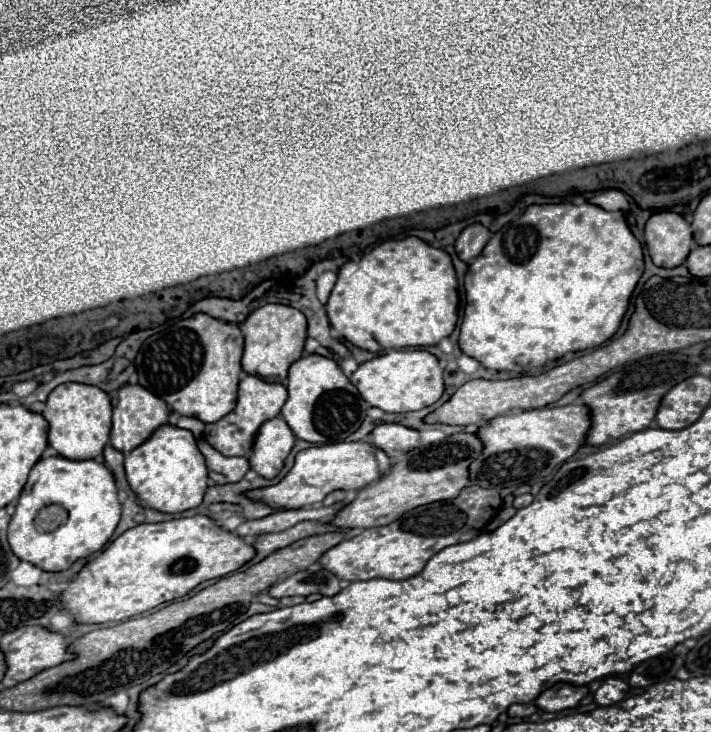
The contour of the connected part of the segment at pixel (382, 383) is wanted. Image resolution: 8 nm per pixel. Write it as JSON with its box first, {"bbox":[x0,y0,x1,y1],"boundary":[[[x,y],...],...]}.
{"bbox":[351,350,443,412],"boundary":[[[389,350],[363,364],[351,374],[361,396],[385,412],[411,412],[435,404],[443,394],[443,368],[427,350]]]}

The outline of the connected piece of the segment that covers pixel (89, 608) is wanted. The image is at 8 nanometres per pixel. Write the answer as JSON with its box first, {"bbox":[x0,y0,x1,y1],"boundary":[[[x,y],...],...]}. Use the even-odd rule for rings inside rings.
{"bbox":[57,514,255,624],"boundary":[[[203,514],[157,524],[137,524],[87,562],[57,598],[77,624],[121,622],[159,604],[183,598],[205,580],[235,572],[253,556],[255,548],[251,544],[245,544],[237,534],[223,530]]]}

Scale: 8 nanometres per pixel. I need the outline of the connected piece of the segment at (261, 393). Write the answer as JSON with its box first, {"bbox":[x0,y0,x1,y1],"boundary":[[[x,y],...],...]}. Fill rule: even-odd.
{"bbox":[205,374,287,456],"boundary":[[[247,374],[241,382],[239,382],[239,400],[233,412],[229,412],[227,416],[223,416],[217,422],[205,424],[205,440],[219,450],[225,456],[249,456],[251,454],[251,446],[253,446],[253,438],[259,430],[259,426],[275,416],[279,416],[281,406],[285,404],[287,398],[287,390],[283,384],[279,382],[265,382],[259,376]]]}

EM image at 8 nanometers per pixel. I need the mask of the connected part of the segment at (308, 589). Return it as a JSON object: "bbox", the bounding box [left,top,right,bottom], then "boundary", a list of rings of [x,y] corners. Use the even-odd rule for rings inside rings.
{"bbox":[269,566,341,598],"boundary":[[[313,566],[309,570],[301,570],[285,578],[283,582],[275,584],[269,588],[269,594],[273,598],[283,598],[283,596],[309,596],[309,594],[323,594],[323,596],[333,596],[341,590],[339,578],[335,574],[329,574],[329,570],[321,566]]]}

